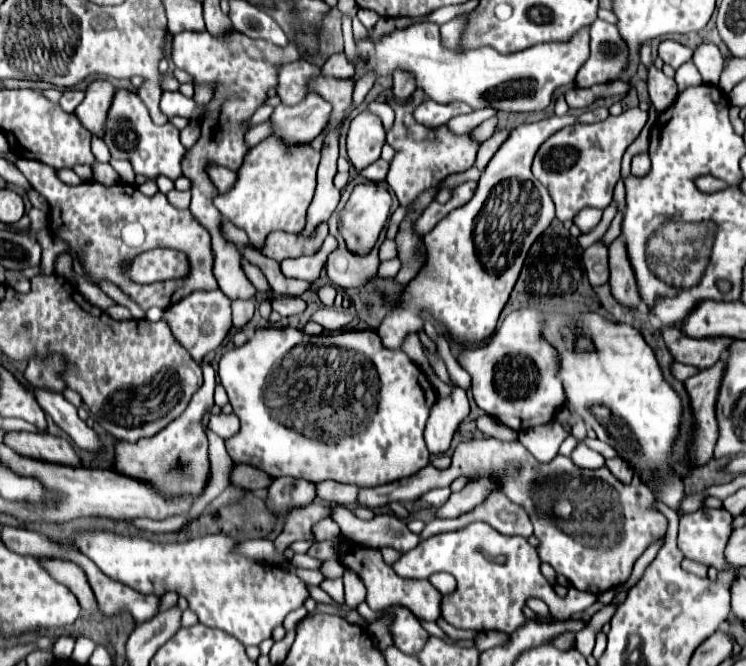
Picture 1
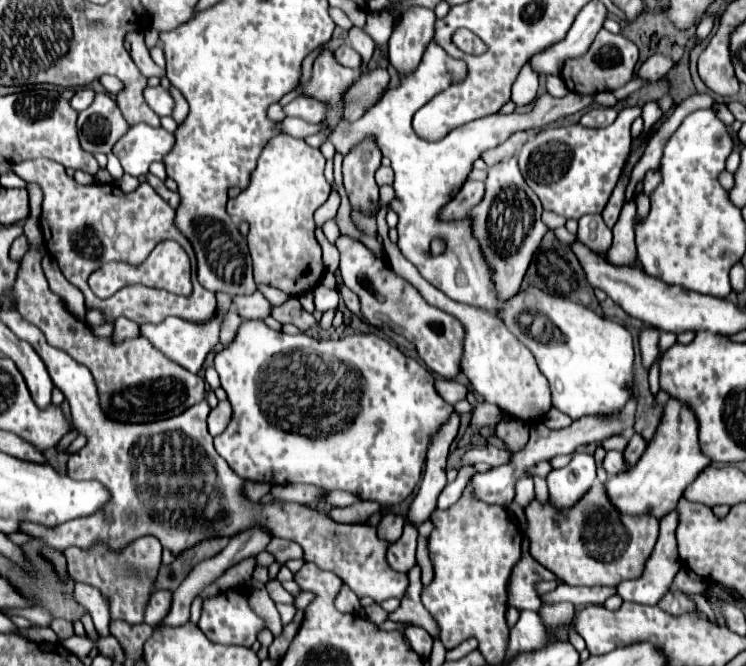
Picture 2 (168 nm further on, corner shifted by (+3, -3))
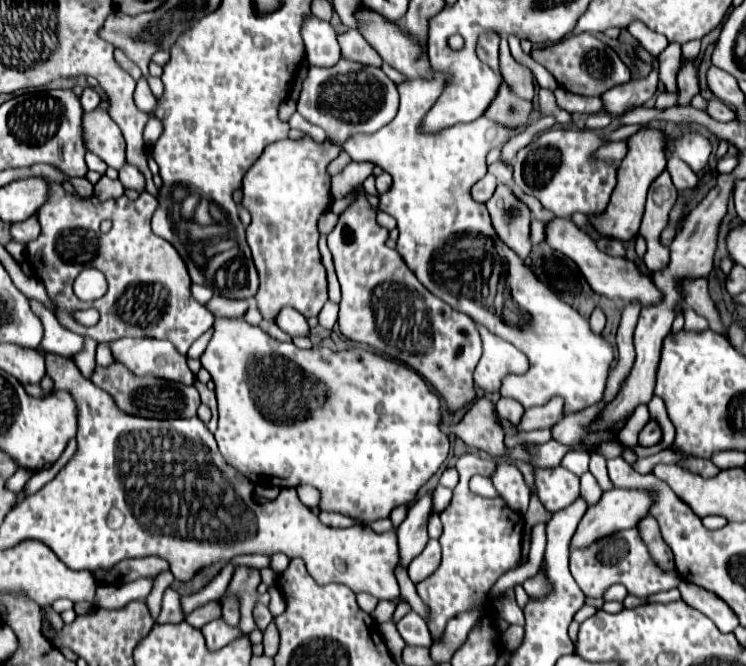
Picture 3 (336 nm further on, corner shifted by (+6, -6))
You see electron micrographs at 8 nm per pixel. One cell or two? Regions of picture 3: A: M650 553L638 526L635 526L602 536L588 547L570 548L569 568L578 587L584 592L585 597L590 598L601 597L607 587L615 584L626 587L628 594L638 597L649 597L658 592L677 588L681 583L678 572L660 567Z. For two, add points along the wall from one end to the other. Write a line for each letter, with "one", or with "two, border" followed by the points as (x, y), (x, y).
A: one

